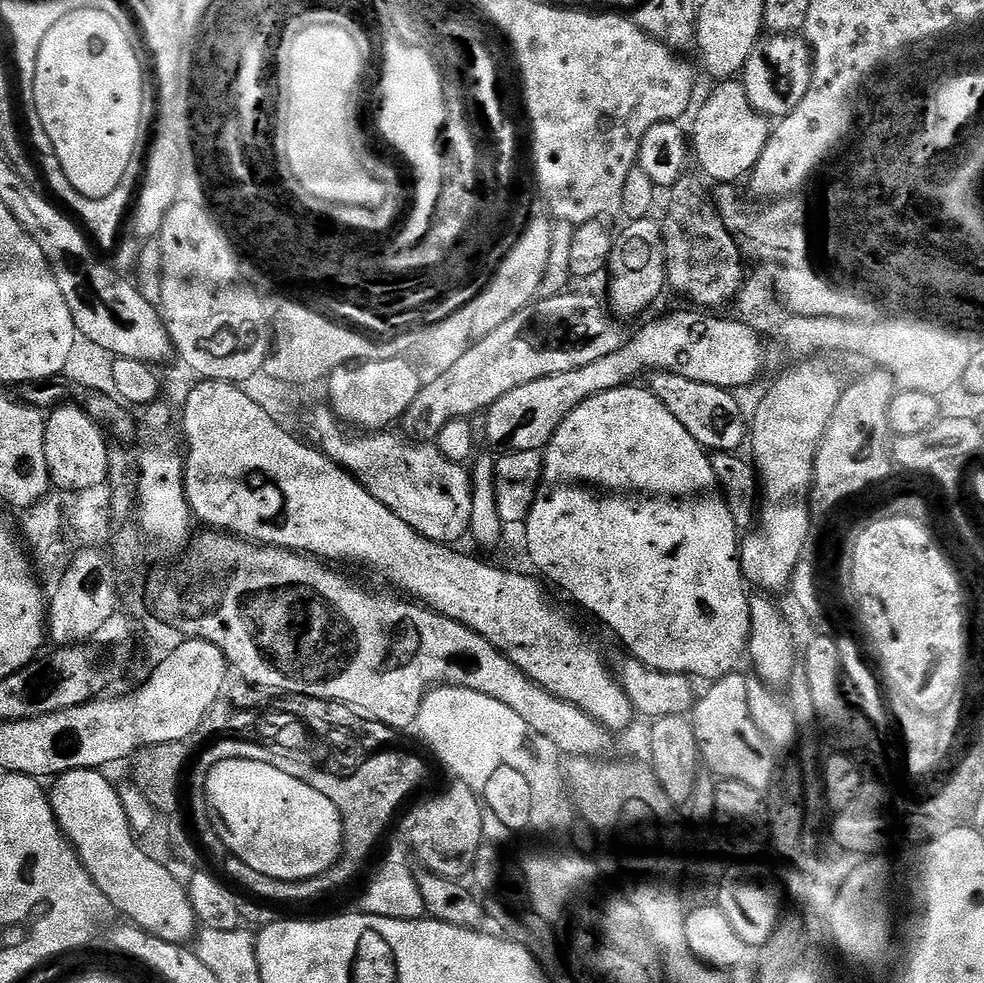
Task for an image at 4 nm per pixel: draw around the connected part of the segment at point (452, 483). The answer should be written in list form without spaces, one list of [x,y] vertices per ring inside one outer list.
[[[323,407],[314,409],[308,416],[308,428],[312,431],[311,443],[318,446],[334,463],[356,477],[357,482],[366,491],[378,498],[378,502],[382,502],[382,506],[398,514],[402,522],[409,524],[419,536],[425,536],[427,540],[452,546],[457,543],[455,540],[469,535],[473,509],[472,477],[465,465],[450,462],[450,458],[438,451],[435,443],[409,442],[399,431],[392,432],[396,430],[353,430],[337,418],[331,407]]]

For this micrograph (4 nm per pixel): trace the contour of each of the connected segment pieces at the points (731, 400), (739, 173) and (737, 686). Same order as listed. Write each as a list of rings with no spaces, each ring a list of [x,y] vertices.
[[[653,371],[649,378],[649,391],[659,398],[670,414],[707,451],[716,450],[718,454],[733,453],[740,450],[743,442],[745,445],[748,438],[748,420],[733,391],[709,383],[691,381],[690,378],[670,371]]]
[[[728,78],[717,84],[720,85],[705,98],[704,105],[695,109],[696,121],[692,124],[692,134],[690,130],[690,148],[700,163],[699,171],[709,181],[716,180],[717,185],[735,185],[736,180],[743,176],[745,179],[751,173],[762,150],[768,145],[770,120],[750,104],[739,79]]]
[[[739,670],[727,672],[711,685],[704,697],[695,701],[690,712],[694,726],[694,738],[700,747],[705,765],[718,770],[732,770],[735,777],[754,788],[763,789],[771,785],[774,775],[774,757],[768,741],[764,739],[758,722],[750,716],[750,702],[746,702],[749,677]]]

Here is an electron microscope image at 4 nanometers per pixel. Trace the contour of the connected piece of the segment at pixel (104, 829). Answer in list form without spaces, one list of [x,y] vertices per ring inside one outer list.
[[[94,768],[70,770],[55,777],[53,788],[50,788],[52,809],[64,839],[71,844],[82,866],[90,874],[90,878],[98,886],[105,901],[112,904],[121,912],[125,921],[131,922],[152,936],[165,939],[166,942],[187,945],[198,931],[196,915],[190,906],[187,887],[167,869],[166,865],[159,864],[147,856],[140,848],[137,837],[132,837],[128,829],[128,812],[116,793],[116,788],[104,777],[103,771]]]

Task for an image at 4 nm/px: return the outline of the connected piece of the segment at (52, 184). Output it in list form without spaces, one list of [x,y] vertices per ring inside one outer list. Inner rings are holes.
[[[32,120],[32,123],[26,126],[26,133],[28,133],[29,140],[27,140],[27,143],[30,145],[30,148],[30,143],[32,143],[33,149],[31,148],[31,151],[38,157],[38,168],[42,173],[42,180],[45,180],[45,182],[48,183],[49,189],[47,188],[47,191],[51,193],[51,195],[55,197],[65,209],[75,213],[75,215],[82,221],[83,227],[90,233],[90,236],[94,239],[99,238],[103,241],[104,246],[105,244],[109,244],[109,241],[113,240],[114,237],[121,235],[122,229],[120,229],[120,223],[123,222],[124,215],[126,215],[127,212],[129,215],[130,205],[134,200],[134,189],[138,184],[137,178],[136,180],[134,178],[135,175],[129,174],[124,176],[122,182],[118,182],[118,186],[115,190],[112,191],[111,194],[106,194],[106,198],[102,198],[101,200],[91,200],[82,194],[78,194],[78,190],[74,190],[74,186],[70,186],[70,178],[66,178],[66,174],[62,170],[62,166],[54,154],[54,146],[50,142],[50,138],[46,134],[42,122],[40,120]]]

